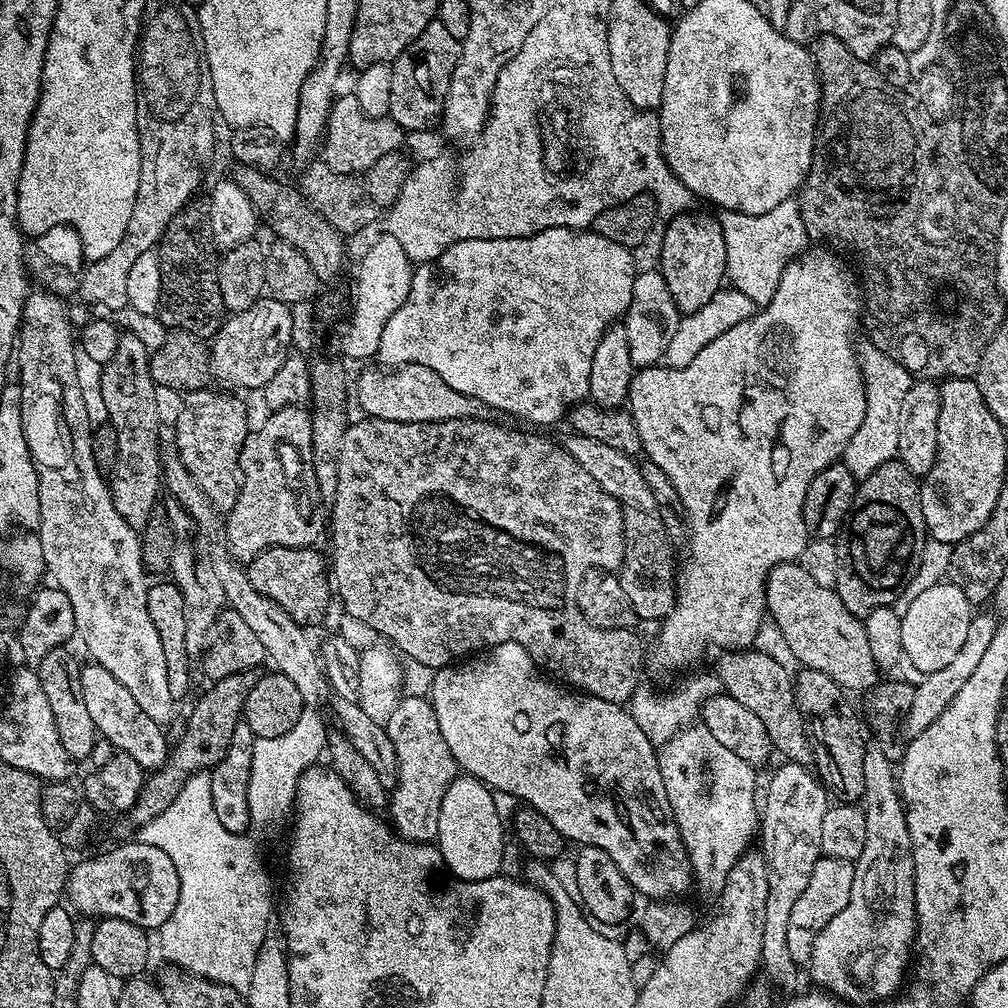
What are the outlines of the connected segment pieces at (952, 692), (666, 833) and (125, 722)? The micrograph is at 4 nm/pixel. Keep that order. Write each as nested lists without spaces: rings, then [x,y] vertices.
[[[980,610],[973,615],[966,633],[966,640],[959,647],[958,654],[954,655],[954,658],[942,669],[919,677],[920,680],[914,690],[914,702],[910,702],[910,710],[902,725],[905,737],[917,736],[922,734],[922,730],[926,730],[926,726],[934,726],[934,722],[938,722],[938,714],[942,714],[942,710],[946,710],[946,706],[950,706],[950,702],[954,702],[958,690],[962,690],[962,686],[966,686],[970,674],[974,674],[974,669],[982,663],[982,657],[986,654],[991,640],[994,639],[998,623],[997,617],[991,611],[988,611],[989,613],[984,611],[988,610]]]
[[[502,642],[495,644],[493,648],[487,649],[483,654],[473,655],[471,658],[461,659],[459,662],[447,664],[444,668],[435,669],[431,673],[432,692],[430,699],[434,710],[438,714],[438,730],[442,730],[442,738],[446,738],[446,746],[450,746],[450,754],[454,754],[457,765],[467,775],[476,776],[489,788],[497,793],[505,792],[508,796],[517,796],[518,799],[524,800],[531,807],[538,809],[558,830],[565,841],[573,845],[598,846],[598,850],[606,850],[610,858],[614,858],[614,866],[622,870],[624,877],[630,882],[630,886],[637,893],[649,896],[649,901],[660,902],[665,898],[680,898],[684,891],[693,887],[692,869],[688,867],[688,855],[684,849],[684,843],[680,837],[678,826],[674,822],[674,814],[670,810],[670,802],[666,798],[666,786],[662,786],[662,774],[660,773],[660,757],[657,749],[653,747],[649,738],[642,734],[641,727],[634,722],[627,707],[611,704],[597,696],[587,694],[573,694],[563,687],[555,688],[551,684],[551,679],[542,675],[541,669],[535,664],[528,652],[514,642]]]
[[[95,662],[85,663],[80,670],[80,682],[82,699],[86,701],[86,711],[90,713],[90,718],[94,718],[97,733],[111,742],[116,752],[130,754],[130,758],[134,758],[145,770],[155,770],[167,765],[170,745],[164,737],[165,729],[140,709],[130,690],[126,690],[126,686],[122,686],[122,682],[118,682],[118,678],[114,678],[114,674],[106,670],[106,666]]]

